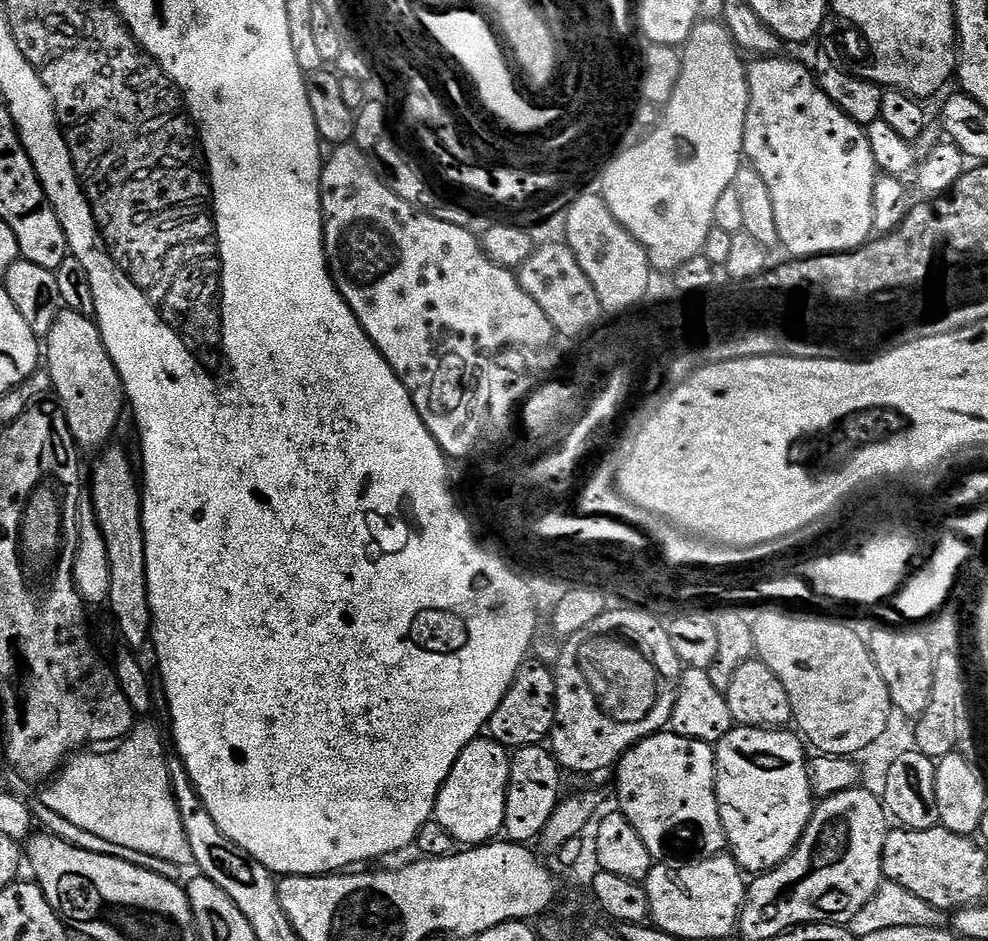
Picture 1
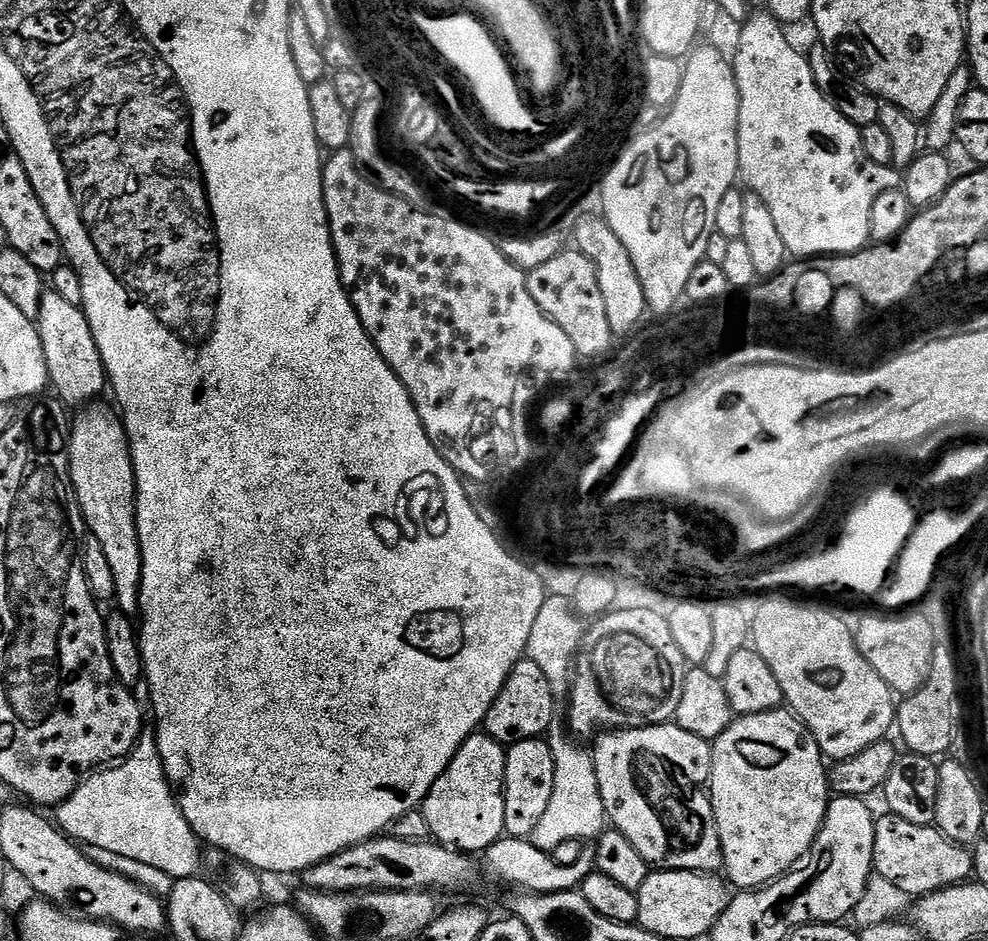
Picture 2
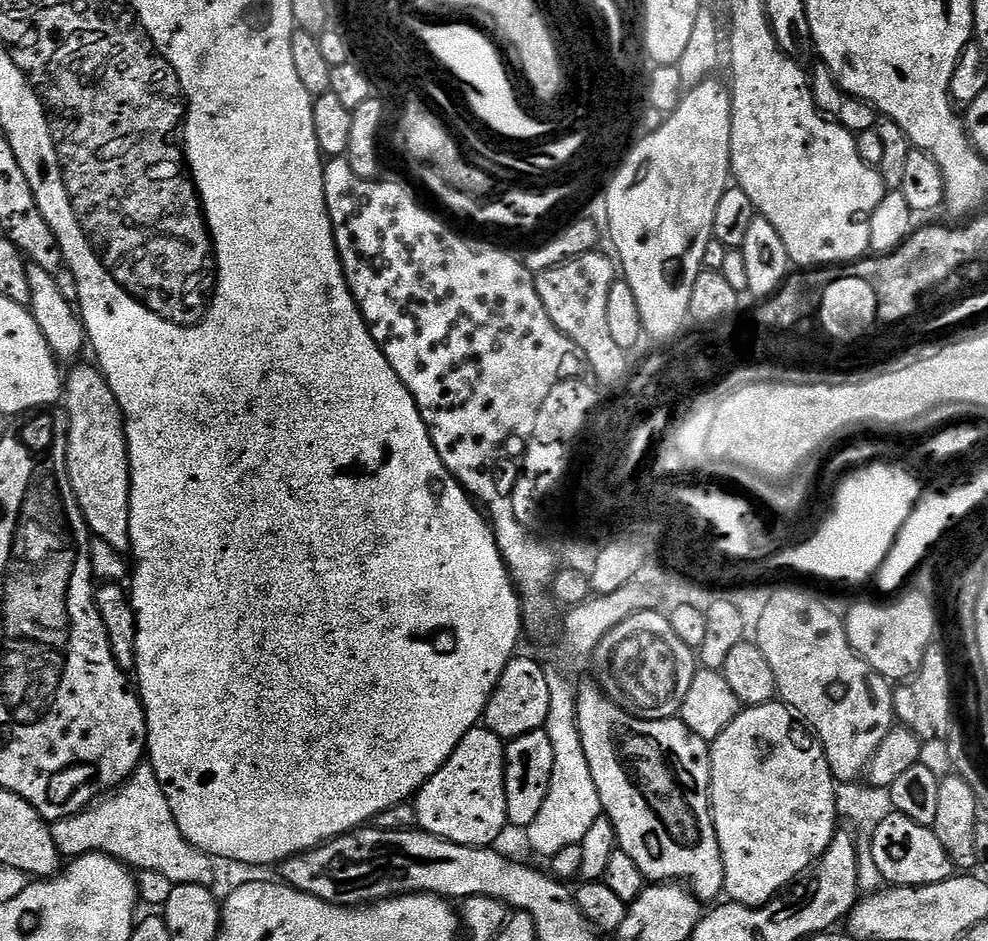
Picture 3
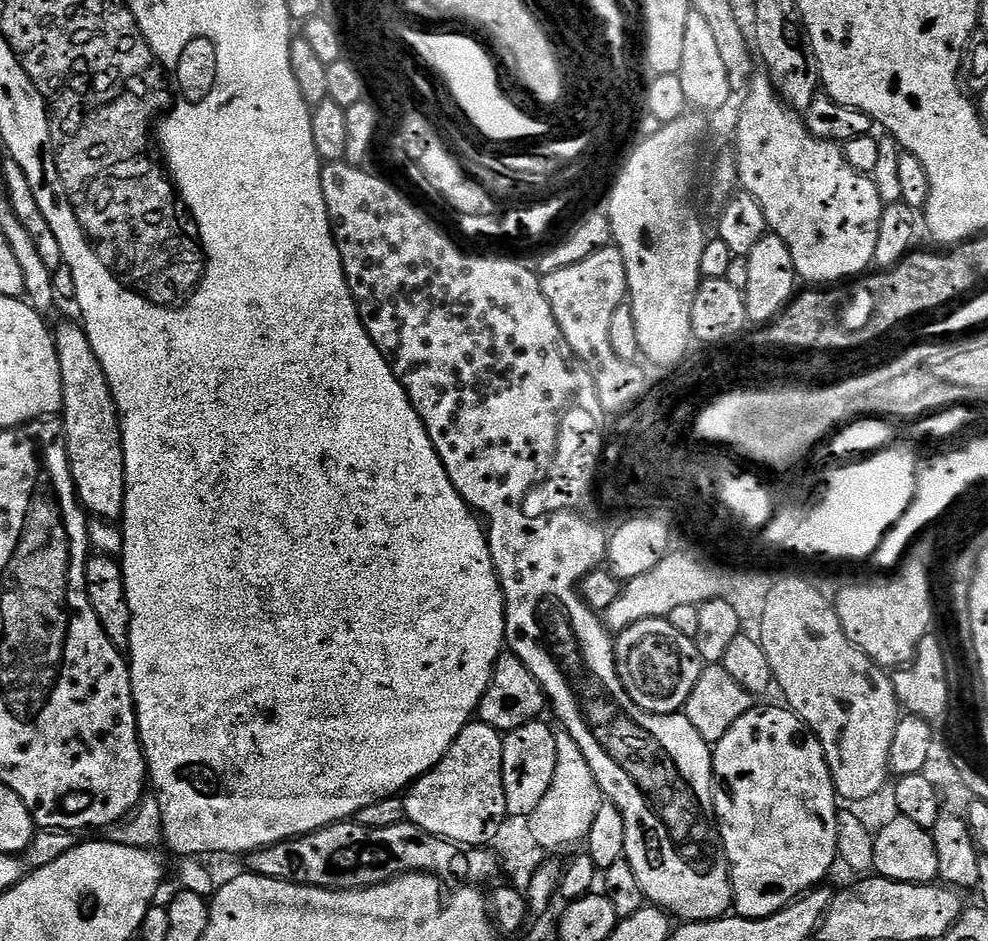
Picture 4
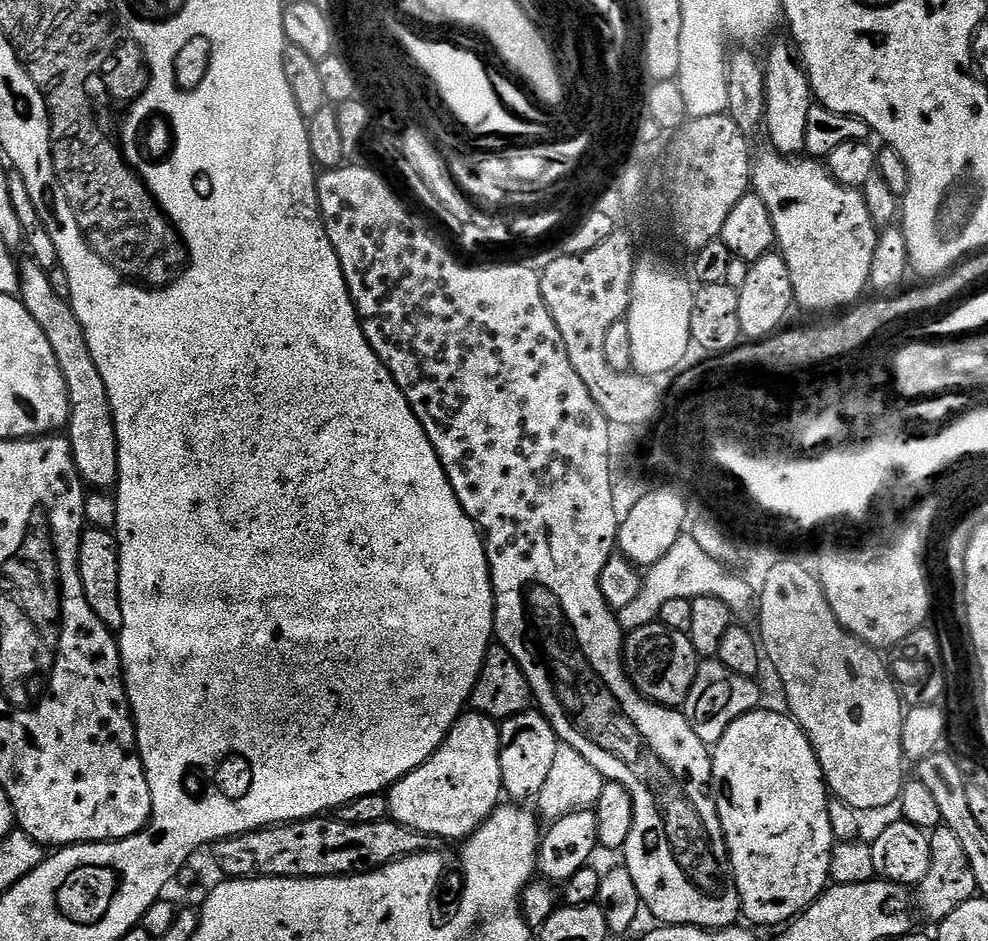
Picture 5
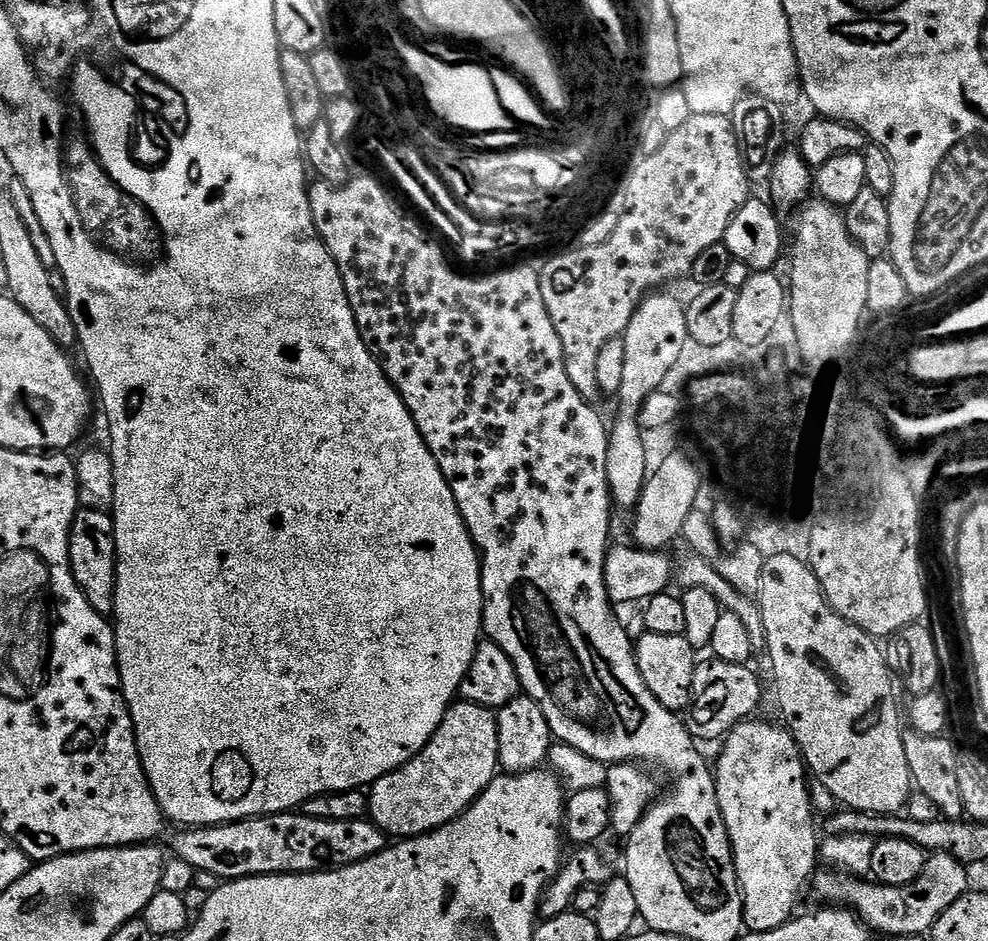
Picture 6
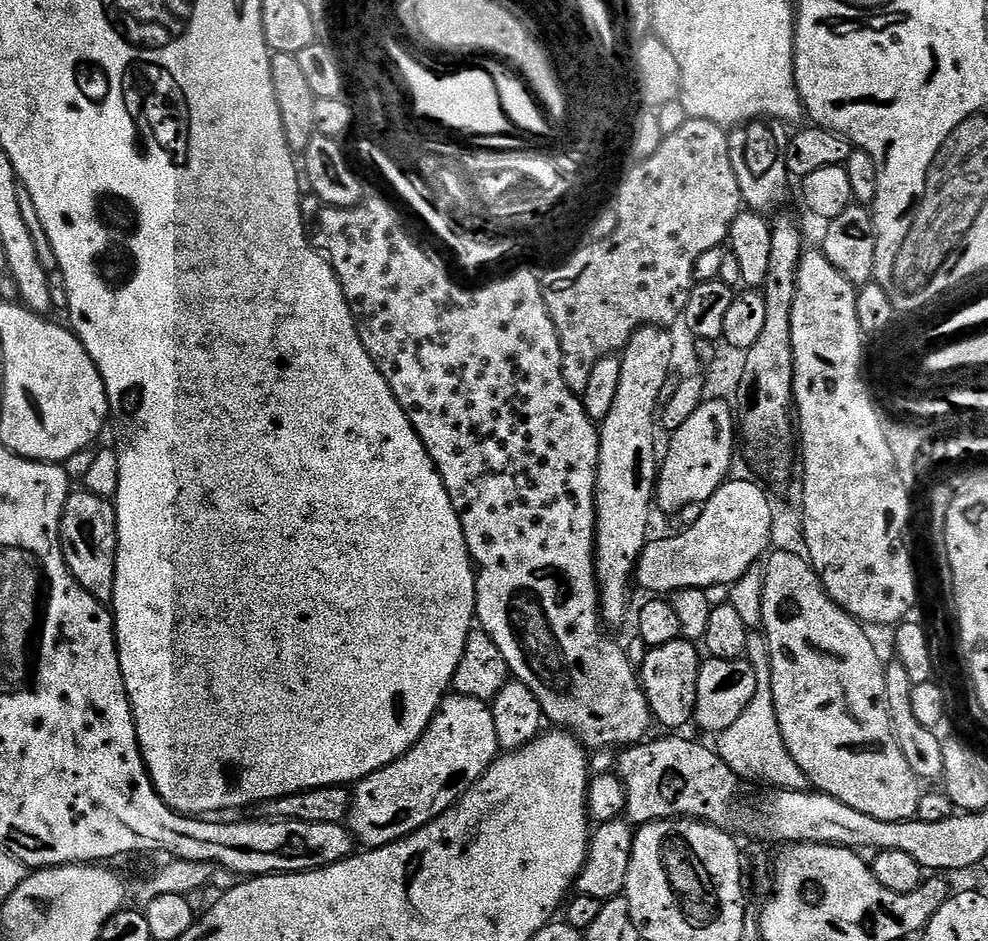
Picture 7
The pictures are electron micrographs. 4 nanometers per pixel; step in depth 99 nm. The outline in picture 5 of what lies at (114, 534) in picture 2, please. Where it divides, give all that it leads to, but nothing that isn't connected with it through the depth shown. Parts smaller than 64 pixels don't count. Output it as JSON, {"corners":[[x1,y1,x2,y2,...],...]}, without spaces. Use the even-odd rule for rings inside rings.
{"corners":[[28,258,25,264,23,262,19,265,18,273,18,299,26,306,26,310,30,310,30,318,42,326,46,342,50,342,50,350,54,350,54,358,58,358,62,378,66,378,70,402,66,435,72,443,80,479,92,490,115,489,116,480,120,477,116,423,110,406,110,394,106,394,106,382,102,382,102,374,98,374,98,366,94,366,94,354,90,354,84,328,78,322,71,303,58,298,54,286,50,286,49,269,43,268,35,259]]}

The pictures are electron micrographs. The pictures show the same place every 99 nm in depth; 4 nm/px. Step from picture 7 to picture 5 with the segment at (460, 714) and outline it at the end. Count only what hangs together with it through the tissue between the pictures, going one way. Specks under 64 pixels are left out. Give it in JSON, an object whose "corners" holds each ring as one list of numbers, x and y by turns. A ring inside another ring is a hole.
{"corners":[[468,710,456,719,454,726,446,734,442,746,438,746,438,750,430,759,422,762,418,770,410,770,410,774,403,776,388,789,386,793,388,815,396,823,415,832,423,832,429,838,441,836,444,840,463,842,479,830,482,822,486,822,486,818,501,803,503,786,500,765,500,724,480,712]]}

